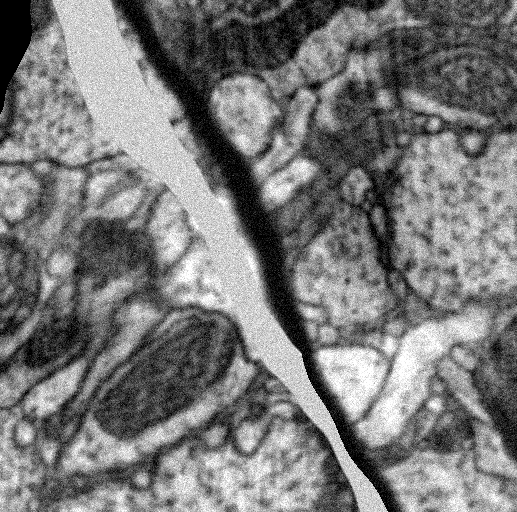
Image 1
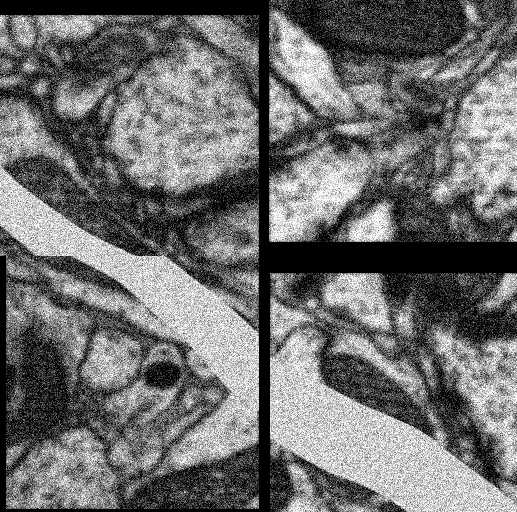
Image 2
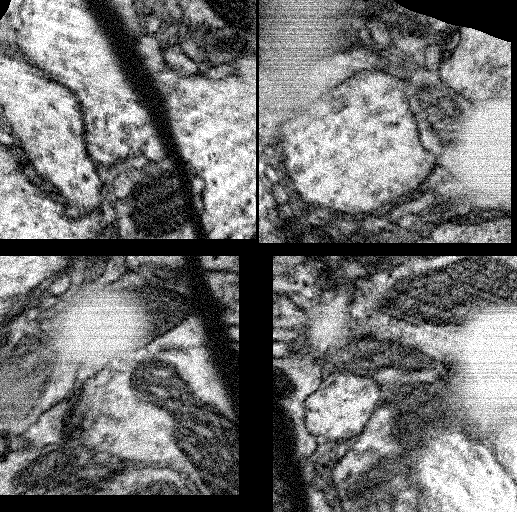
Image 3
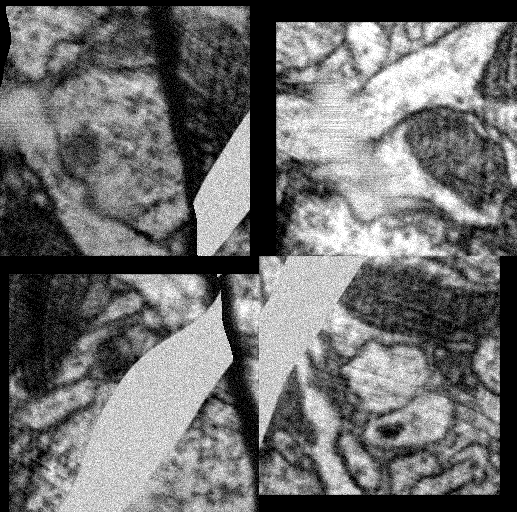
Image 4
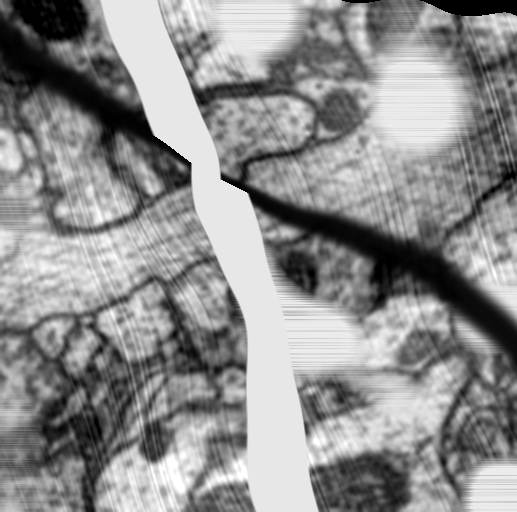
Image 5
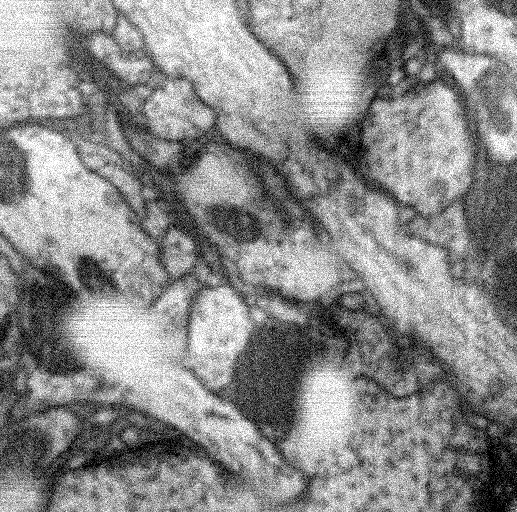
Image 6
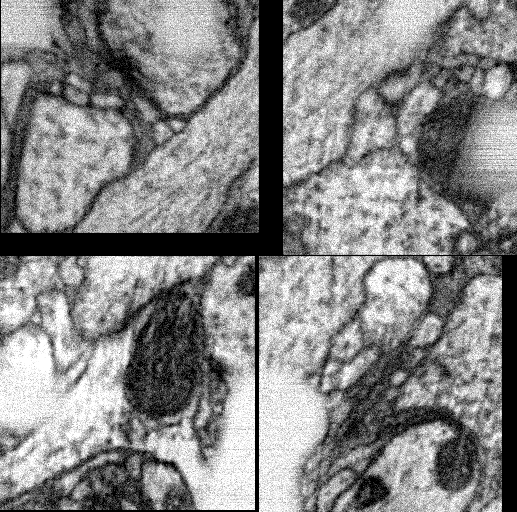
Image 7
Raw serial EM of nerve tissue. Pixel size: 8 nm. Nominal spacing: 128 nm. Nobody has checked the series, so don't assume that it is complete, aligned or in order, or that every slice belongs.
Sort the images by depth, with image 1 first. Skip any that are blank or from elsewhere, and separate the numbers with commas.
1, 4, 2, 3, 6, 7, 5

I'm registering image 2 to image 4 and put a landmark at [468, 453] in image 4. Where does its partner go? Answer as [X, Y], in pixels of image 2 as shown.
[162, 435]

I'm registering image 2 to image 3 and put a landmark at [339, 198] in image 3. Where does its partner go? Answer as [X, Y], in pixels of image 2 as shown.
[151, 171]

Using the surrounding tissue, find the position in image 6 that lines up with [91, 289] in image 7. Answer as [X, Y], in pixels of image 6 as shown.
[130, 243]

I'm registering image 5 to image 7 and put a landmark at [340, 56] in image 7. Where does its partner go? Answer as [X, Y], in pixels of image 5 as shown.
[384, 165]

